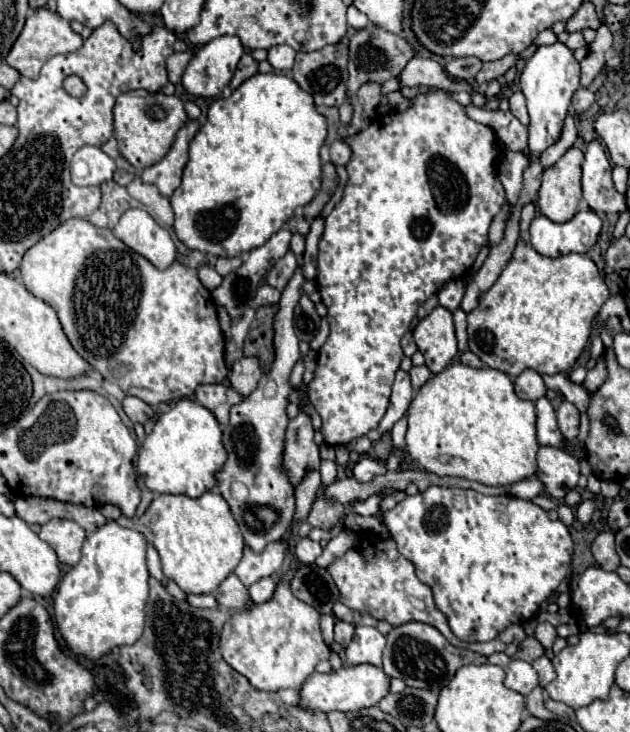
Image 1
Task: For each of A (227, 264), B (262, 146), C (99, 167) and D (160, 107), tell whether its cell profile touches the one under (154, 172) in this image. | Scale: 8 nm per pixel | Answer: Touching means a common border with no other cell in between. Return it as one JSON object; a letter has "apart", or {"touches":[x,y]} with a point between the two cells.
{"A":"apart","B":{"touches":[187,159]},"C":"apart","D":{"touches":[169,147]}}

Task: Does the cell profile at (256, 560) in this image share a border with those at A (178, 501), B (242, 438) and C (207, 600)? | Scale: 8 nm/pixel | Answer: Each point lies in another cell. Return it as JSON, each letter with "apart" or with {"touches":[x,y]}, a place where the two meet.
{"A":{"touches":[240,560]},"B":{"touches":[264,546]},"C":"apart"}

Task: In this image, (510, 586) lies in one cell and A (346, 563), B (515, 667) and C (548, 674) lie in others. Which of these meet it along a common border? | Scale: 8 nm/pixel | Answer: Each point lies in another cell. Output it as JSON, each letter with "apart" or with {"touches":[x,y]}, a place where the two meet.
{"A":{"touches":[439,608]},"B":"apart","C":"apart"}

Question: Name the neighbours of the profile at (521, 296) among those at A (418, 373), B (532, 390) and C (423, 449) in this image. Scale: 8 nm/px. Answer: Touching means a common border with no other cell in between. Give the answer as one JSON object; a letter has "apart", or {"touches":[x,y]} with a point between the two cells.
{"A":"apart","B":{"touches":[528,368]},"C":{"touches":[499,370]}}

